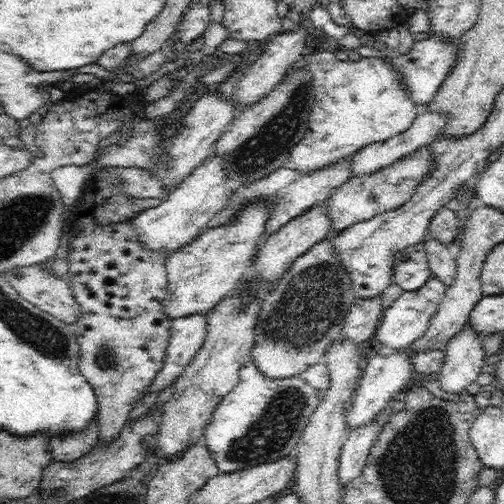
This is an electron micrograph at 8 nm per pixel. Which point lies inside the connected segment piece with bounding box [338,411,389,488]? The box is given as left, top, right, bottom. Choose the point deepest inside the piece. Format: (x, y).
(354, 452)

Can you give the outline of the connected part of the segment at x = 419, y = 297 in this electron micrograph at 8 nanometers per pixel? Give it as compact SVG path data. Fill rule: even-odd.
M432 274L429 282L424 284L420 289L404 291L400 298L389 307L383 308L383 318L376 330L375 343L380 345L384 350L393 352L412 346L428 330L430 321L447 290L448 287L442 281L438 281L438 278Z

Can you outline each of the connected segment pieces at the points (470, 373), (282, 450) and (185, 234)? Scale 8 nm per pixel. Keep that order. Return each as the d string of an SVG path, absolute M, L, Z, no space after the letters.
M468 322L454 338L441 347L445 353L445 361L439 370L438 380L446 392L464 392L482 373L485 352L480 338L482 336Z
M253 360L246 361L240 368L234 390L220 400L203 432L204 443L220 472L240 472L291 455L319 405L320 397L319 390L301 376L268 378Z
M216 154L211 155L201 166L193 170L192 175L176 188L172 188L160 205L142 211L136 218L134 226L137 240L144 248L154 252L169 250L170 254L173 253L180 246L186 246L192 240L196 240L200 233L213 223L219 213L226 208L234 191L234 185L230 184L230 179L224 173L224 159Z

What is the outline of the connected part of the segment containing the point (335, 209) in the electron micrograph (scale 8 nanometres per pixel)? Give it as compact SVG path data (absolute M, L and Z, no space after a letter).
M426 146L414 151L408 157L403 157L389 168L377 170L376 173L367 176L352 177L346 185L340 186L340 189L337 189L326 202L332 229L340 233L350 226L375 218L378 214L399 208L401 204L412 199L416 186L419 186L424 178L430 176L432 168L434 168L432 148Z

